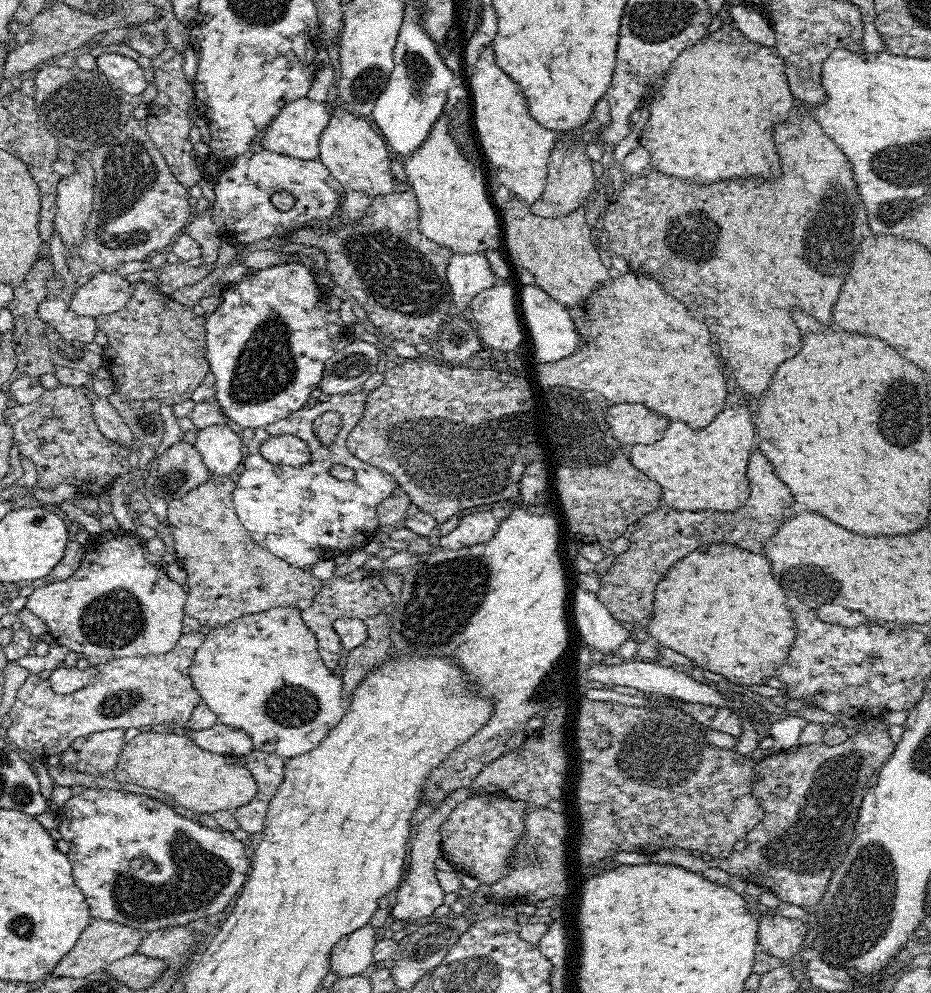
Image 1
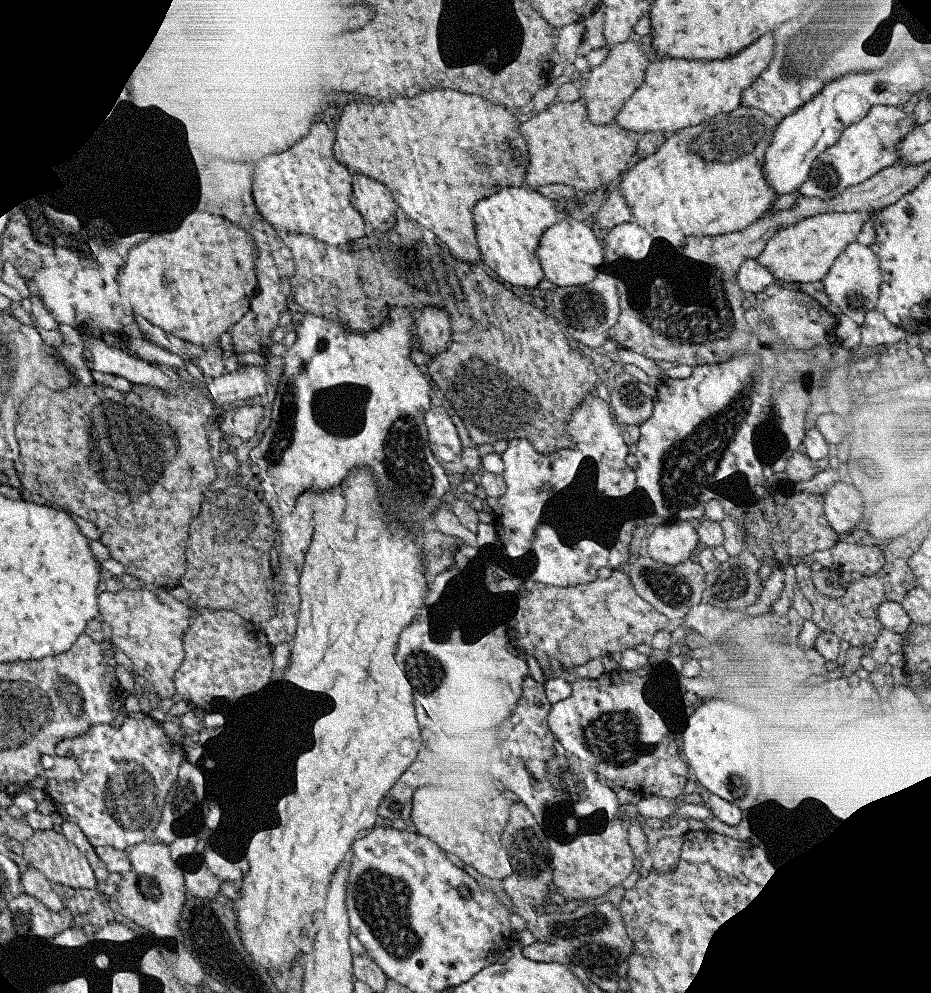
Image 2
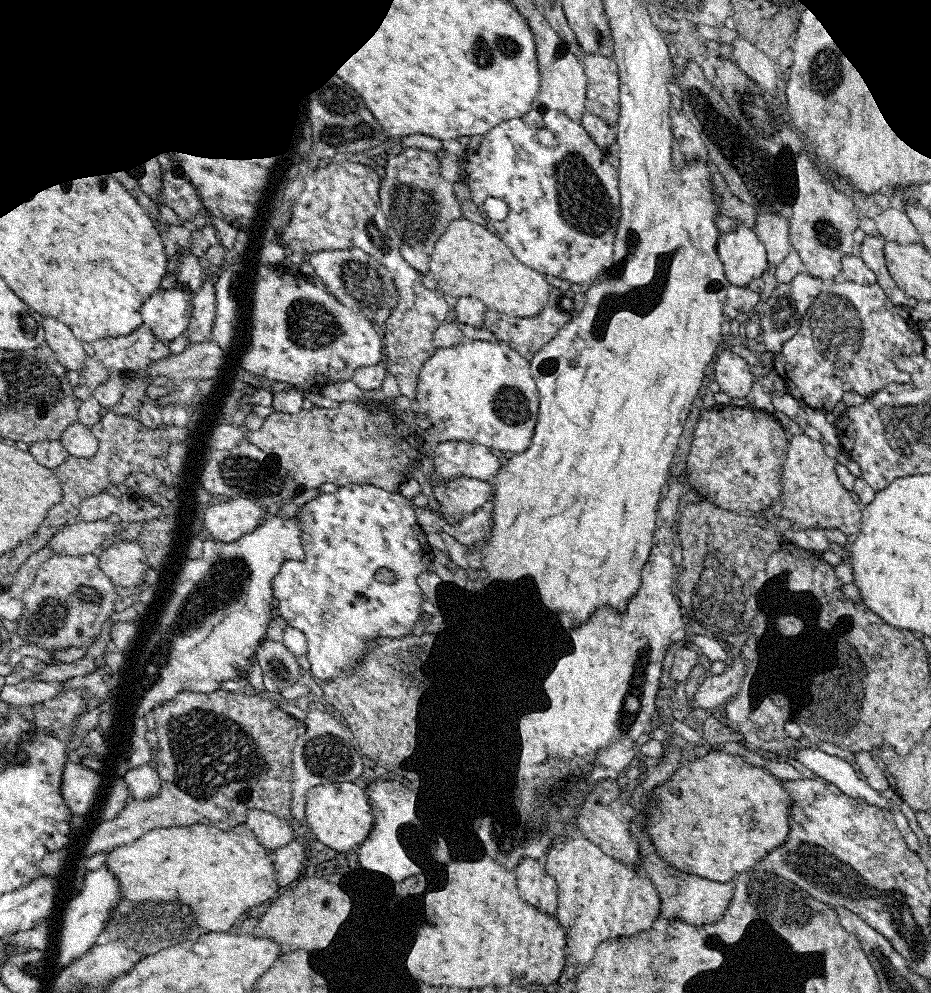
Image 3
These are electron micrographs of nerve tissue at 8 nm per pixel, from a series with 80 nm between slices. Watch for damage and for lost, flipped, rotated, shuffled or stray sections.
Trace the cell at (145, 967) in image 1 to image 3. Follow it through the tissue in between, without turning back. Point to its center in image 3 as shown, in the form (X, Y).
(604, 99)

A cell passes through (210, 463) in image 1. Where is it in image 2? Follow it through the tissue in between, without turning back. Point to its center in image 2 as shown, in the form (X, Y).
(671, 544)

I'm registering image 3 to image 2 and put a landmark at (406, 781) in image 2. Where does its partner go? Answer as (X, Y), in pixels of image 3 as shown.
(551, 324)

